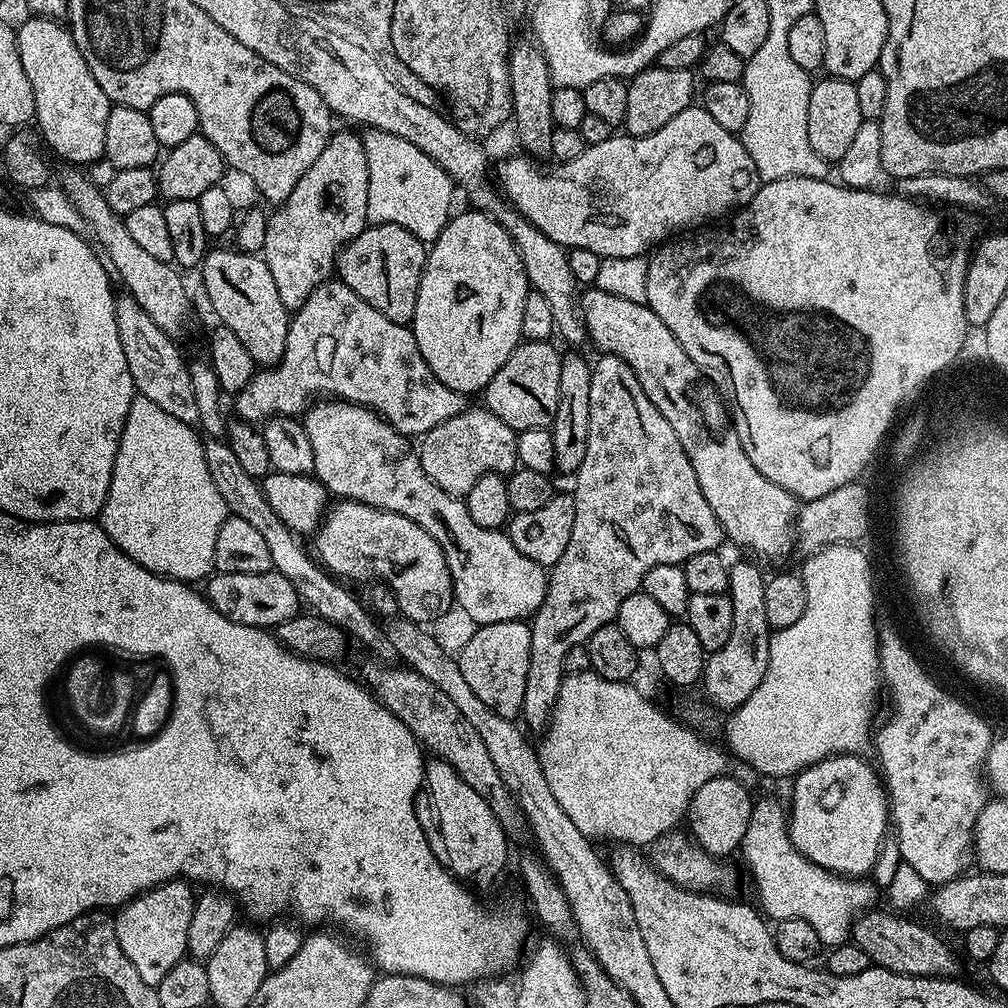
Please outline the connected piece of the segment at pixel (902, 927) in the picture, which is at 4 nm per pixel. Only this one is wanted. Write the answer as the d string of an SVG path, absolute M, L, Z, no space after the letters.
M895 911L861 912L852 923L851 943L862 946L871 958L873 965L891 972L901 972L907 976L943 976L952 978L957 975L960 960L952 953L952 948L936 932L931 932L924 924L903 920L903 915Z

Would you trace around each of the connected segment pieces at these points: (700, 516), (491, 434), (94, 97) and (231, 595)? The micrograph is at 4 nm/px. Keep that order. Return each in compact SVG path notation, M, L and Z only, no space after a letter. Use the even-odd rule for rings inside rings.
M600 354L597 355L597 357L597 360L594 360L592 364L592 377L590 378L590 430L586 434L586 458L582 458L582 466L574 473L574 480L576 480L576 489L574 489L574 530L570 534L570 542L566 545L566 551L563 552L562 558L558 558L558 562L551 565L550 571L548 572L548 590L544 602L538 611L530 618L530 670L526 670L526 694L524 695L522 720L525 720L532 728L540 728L539 730L547 729L548 722L552 718L552 711L558 698L558 690L562 686L566 675L564 663L566 662L566 654L569 650L574 650L574 646L578 646L579 644L587 645L589 638L594 634L594 630L613 623L618 614L618 606L622 606L622 602L626 602L626 598L630 598L630 594L641 591L646 574L650 574L650 570L654 570L654 566L662 566L663 564L683 565L685 560L694 558L694 554L717 551L717 549L721 547L719 544L722 542L725 543L726 540L724 527L718 522L714 510L710 510L710 502L706 502L706 497L702 495L702 486L698 486L698 474L694 474L694 466L690 466L690 458L686 458L686 450L682 450L682 442L678 438L678 434L674 434L674 430L670 430L670 422L666 422L666 418L660 413L658 406L654 406L654 402L650 402L650 398L646 398L646 390L642 390L638 378L634 374L634 370L630 370L630 366L626 366L626 362L622 362L622 358L618 358L617 356Z
M483 406L465 407L464 411L454 414L452 418L446 418L438 426L434 426L429 432L424 433L418 444L422 470L446 494L467 497L470 486L482 478L487 472L508 474L517 467L516 438L518 433L498 414L494 414L489 408Z
M33 15L24 25L16 28L18 54L22 58L22 70L34 86L34 117L43 143L48 144L72 166L90 166L101 159L106 142L106 118L112 104L108 96L94 82L86 58L78 50L71 31L59 20L49 20Z
M275 570L256 574L213 571L207 577L207 584L208 601L214 606L214 610L218 610L218 614L226 614L226 618L234 622L255 628L275 629L276 625L297 615L302 608L302 601L295 587L288 578Z

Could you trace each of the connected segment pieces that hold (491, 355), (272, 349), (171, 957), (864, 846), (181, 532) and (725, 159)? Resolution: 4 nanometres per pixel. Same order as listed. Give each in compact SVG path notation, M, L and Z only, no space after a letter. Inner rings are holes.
M467 210L468 212L460 212L451 217L444 229L438 234L438 238L426 252L424 261L424 273L420 279L418 286L418 298L414 306L414 318L410 325L414 338L418 342L418 350L422 350L422 358L426 362L426 366L430 366L430 370L434 370L434 374L438 378L438 382L442 382L450 390L455 392L463 392L465 394L483 393L484 387L490 382L490 378L494 378L494 374L498 374L498 370L502 370L502 362L506 362L506 358L510 358L510 354L522 342L520 331L522 330L522 306L526 306L526 298L530 291L528 283L528 275L524 272L522 266L522 258L518 258L518 250L514 246L514 242L510 238L510 234L506 234L506 230L493 218L485 212L475 210Z
M235 247L205 251L198 273L204 279L208 304L216 311L216 320L224 324L250 350L257 365L271 366L279 362L286 348L290 310L282 302L266 266L263 255L241 252Z
M184 878L167 880L156 888L140 893L115 913L118 946L122 946L122 954L130 958L130 966L138 970L138 978L142 978L142 982L153 986L162 982L168 971L185 959L188 951L186 933L190 931L190 918L196 905L191 887L193 885Z
M849 754L846 756L827 756L824 760L819 760L816 764L811 764L808 768L803 768L796 773L792 784L792 808L787 813L788 833L794 842L794 846L807 858L810 862L820 864L828 872L834 872L841 878L864 878L869 875L868 871L876 864L876 859L880 856L880 847L884 844L884 835L890 832L890 803L886 795L885 785L882 783L881 777L878 775L877 769L872 768L864 761L865 757L860 754Z
M137 395L130 402L106 502L98 523L112 541L142 567L169 576L171 580L203 581L214 568L214 542L218 530L230 511L207 469L206 454L201 433L193 425L179 421L146 397Z
M693 106L682 110L682 114L677 114L676 117L670 118L670 122L666 122L666 126L662 126L662 130L658 130L654 134L646 134L645 136L630 136L627 134L621 134L620 136L620 134L614 134L606 142L587 145L584 152L578 154L578 158L565 160L552 166L556 168L539 168L536 165L539 163L533 157L527 154L519 155L506 157L497 168L495 165L494 180L504 199L521 216L526 217L535 228L542 230L542 234L546 234L546 238L558 242L565 250L569 248L594 250L594 254L598 254L601 258L606 256L610 258L634 258L635 256L644 256L651 253L653 249L665 243L673 234L679 233L689 226L700 226L705 222L716 222L743 208L744 205L752 201L754 194L762 183L758 170L754 166L754 161L750 159L750 154L746 154L746 146L740 140L739 135L727 132L722 126L718 126L718 122L714 122L714 118L710 118L710 114L703 106Z

